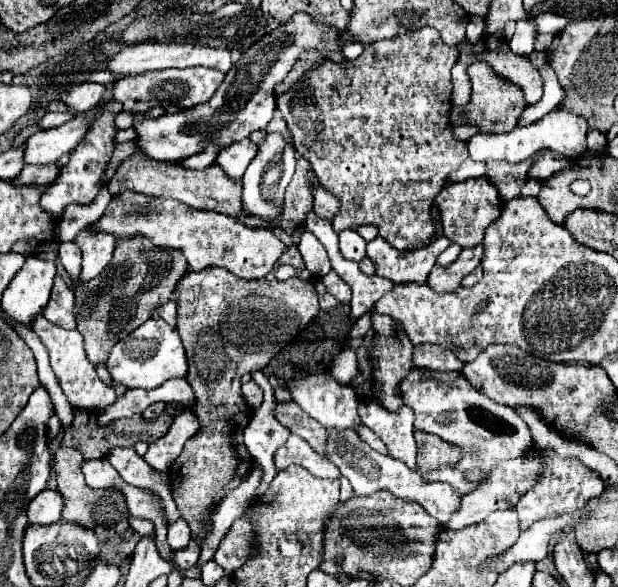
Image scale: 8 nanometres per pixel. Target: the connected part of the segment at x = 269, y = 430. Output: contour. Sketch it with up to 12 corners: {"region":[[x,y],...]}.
{"region":[[251,372],[263,404],[245,426],[245,446],[263,466],[261,496],[277,474],[273,454],[290,431],[275,418],[277,400],[266,376]]}

